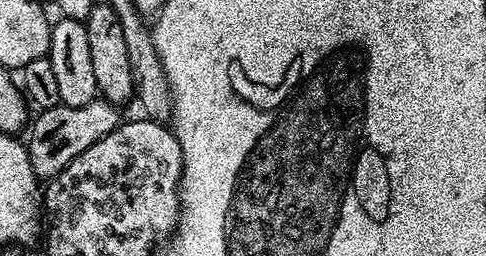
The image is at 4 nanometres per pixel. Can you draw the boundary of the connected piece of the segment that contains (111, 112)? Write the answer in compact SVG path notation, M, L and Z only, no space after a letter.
M103 100L82 104L82 108L70 108L61 104L49 110L40 110L40 119L31 123L27 131L28 138L26 137L30 164L36 177L41 180L56 178L58 172L62 172L62 168L66 168L66 164L74 160L74 156L82 156L82 152L86 152L90 144L114 132L122 121L122 115L116 110L119 109L113 103Z

